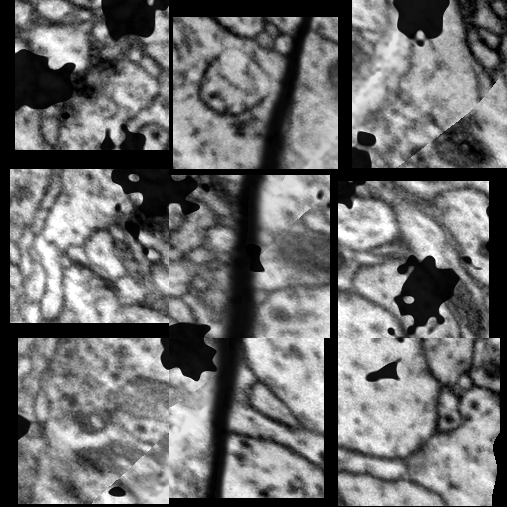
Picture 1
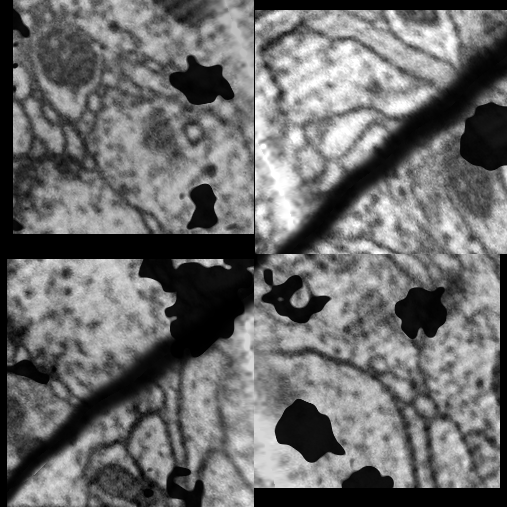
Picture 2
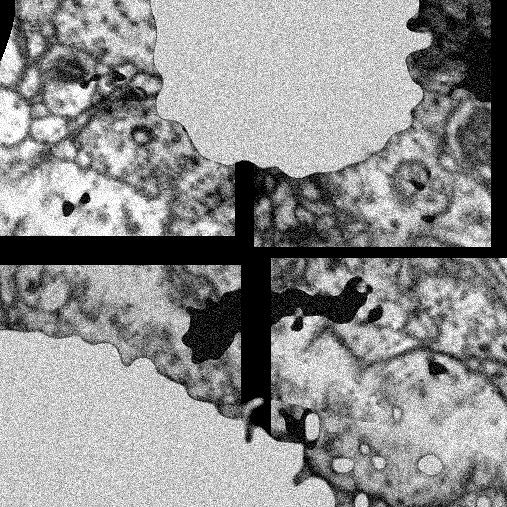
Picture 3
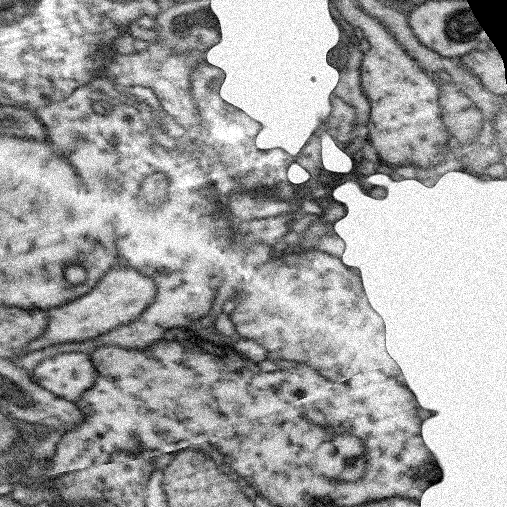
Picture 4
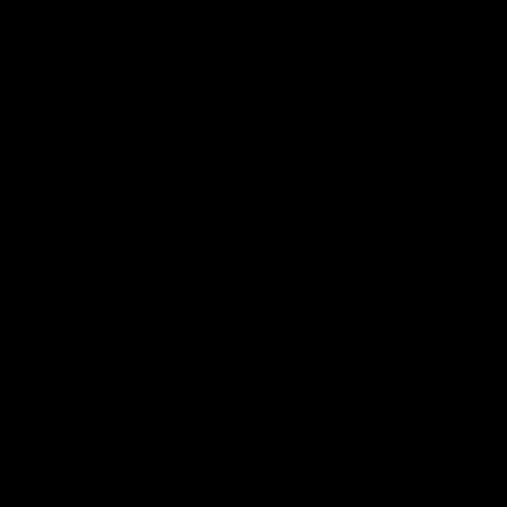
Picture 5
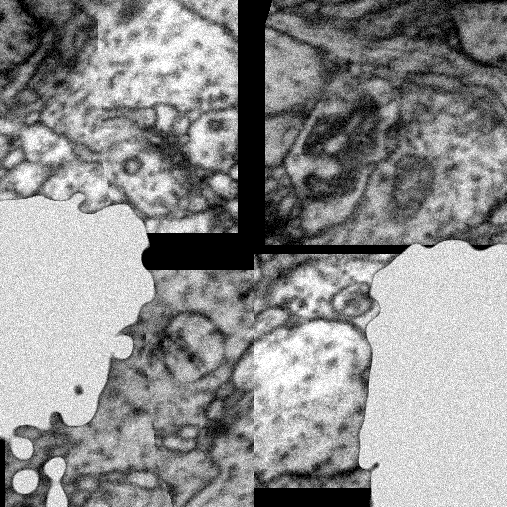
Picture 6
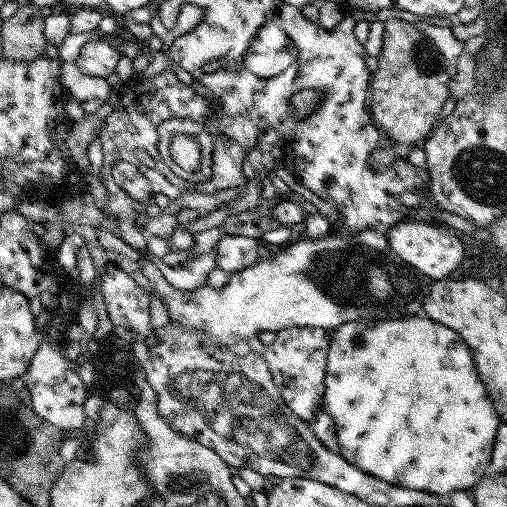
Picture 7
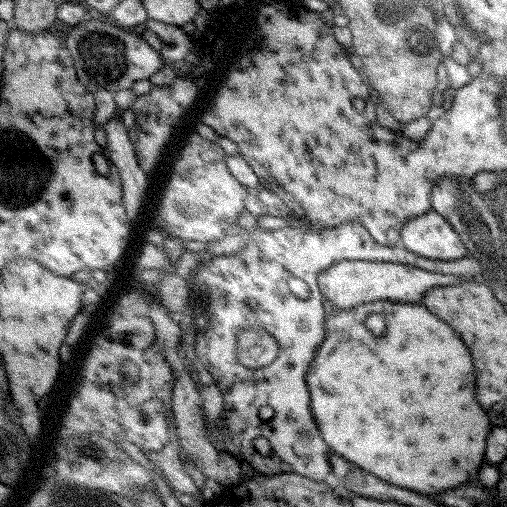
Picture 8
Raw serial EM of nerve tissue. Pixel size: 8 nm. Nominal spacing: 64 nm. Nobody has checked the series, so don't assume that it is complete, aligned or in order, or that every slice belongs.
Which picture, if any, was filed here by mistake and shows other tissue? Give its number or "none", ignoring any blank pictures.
none

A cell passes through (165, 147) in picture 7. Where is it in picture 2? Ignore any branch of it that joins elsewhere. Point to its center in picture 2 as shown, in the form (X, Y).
(81, 299)

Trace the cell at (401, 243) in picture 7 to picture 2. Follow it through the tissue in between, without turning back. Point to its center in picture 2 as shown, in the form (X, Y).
(150, 445)

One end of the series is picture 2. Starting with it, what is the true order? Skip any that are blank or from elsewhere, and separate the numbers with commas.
2, 8, 4, 3, 6, 1, 7

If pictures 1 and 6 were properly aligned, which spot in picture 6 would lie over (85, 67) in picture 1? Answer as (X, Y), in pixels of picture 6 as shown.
(187, 156)

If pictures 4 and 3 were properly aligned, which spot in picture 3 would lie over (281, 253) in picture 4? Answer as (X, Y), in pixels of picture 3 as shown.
(258, 188)

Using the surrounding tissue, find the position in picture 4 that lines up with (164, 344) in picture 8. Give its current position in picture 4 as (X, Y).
(231, 154)

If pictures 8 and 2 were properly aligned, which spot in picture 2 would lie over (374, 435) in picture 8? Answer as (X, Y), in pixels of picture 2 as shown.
(365, 432)

